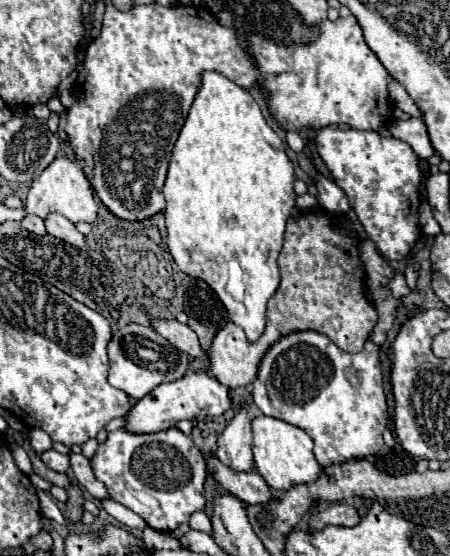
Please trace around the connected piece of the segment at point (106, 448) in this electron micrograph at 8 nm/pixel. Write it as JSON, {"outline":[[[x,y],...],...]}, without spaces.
{"outline":[[[123,428],[109,432],[107,442],[101,444],[95,458],[91,458],[91,468],[115,502],[137,512],[155,530],[169,532],[189,522],[193,512],[205,510],[203,486],[207,480],[207,464],[193,438],[185,436],[179,428],[147,436],[135,436]]]}

